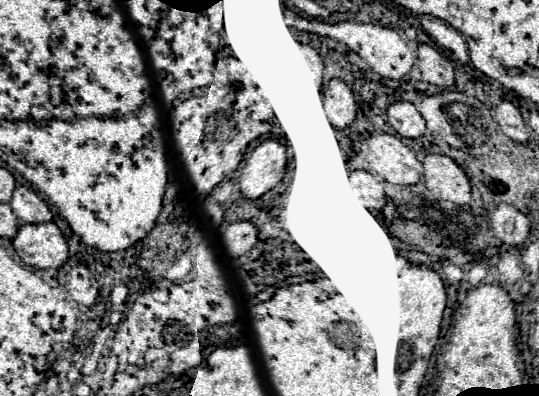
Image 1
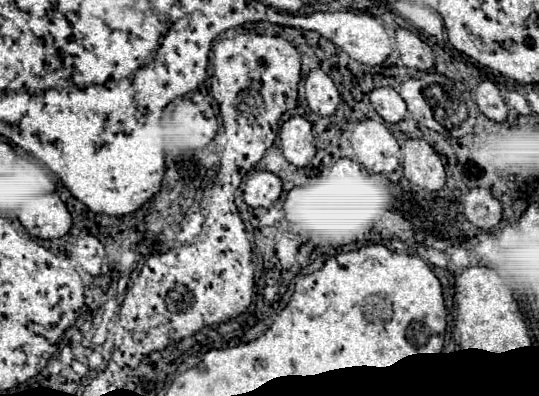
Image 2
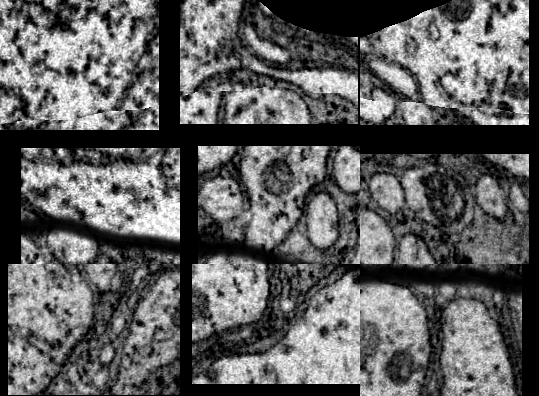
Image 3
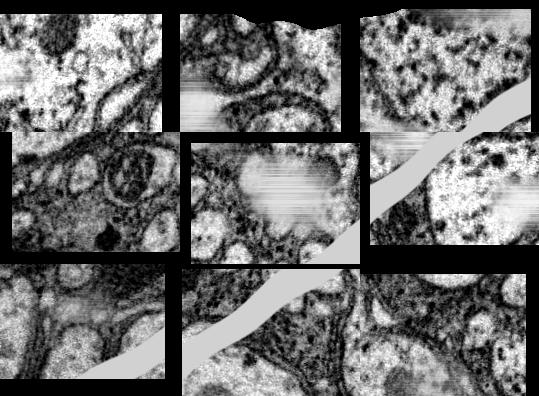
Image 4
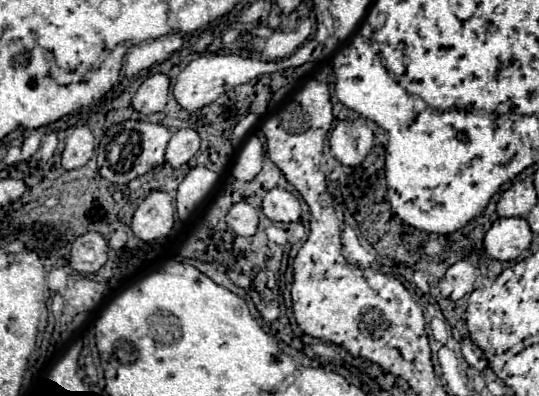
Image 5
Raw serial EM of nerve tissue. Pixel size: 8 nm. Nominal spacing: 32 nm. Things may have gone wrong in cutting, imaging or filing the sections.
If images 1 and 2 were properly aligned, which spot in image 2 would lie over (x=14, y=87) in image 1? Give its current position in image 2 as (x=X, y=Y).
(x=12, y=58)

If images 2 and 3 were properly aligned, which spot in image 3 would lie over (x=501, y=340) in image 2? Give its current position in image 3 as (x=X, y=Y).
(x=483, y=371)

